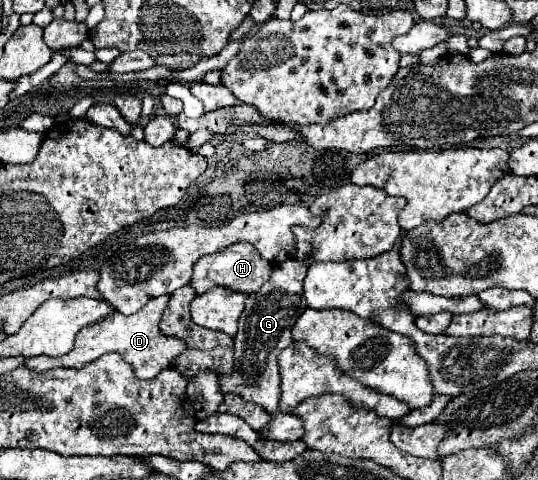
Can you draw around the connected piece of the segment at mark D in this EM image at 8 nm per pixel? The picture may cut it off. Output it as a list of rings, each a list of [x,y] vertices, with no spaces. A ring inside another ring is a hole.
[[[158,296],[154,300],[150,300],[144,308],[140,308],[136,314],[130,316],[122,316],[118,312],[118,316],[110,316],[110,320],[106,320],[106,324],[96,324],[94,328],[86,328],[86,332],[78,332],[78,340],[74,342],[74,348],[58,358],[48,358],[48,356],[36,356],[36,358],[28,358],[24,360],[26,368],[32,368],[34,372],[46,372],[46,370],[54,370],[54,368],[82,368],[84,364],[100,358],[102,354],[108,352],[116,352],[120,354],[128,364],[132,364],[136,376],[140,380],[150,380],[154,376],[158,376],[164,368],[170,368],[176,360],[178,354],[182,354],[184,342],[180,342],[178,338],[166,338],[160,334],[158,324],[160,324],[160,316],[164,312],[168,304],[168,296]]]

